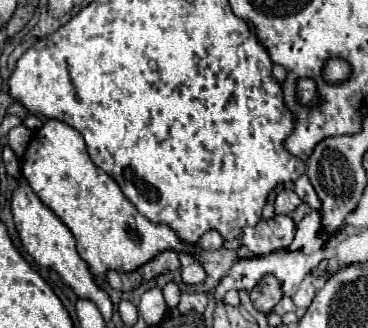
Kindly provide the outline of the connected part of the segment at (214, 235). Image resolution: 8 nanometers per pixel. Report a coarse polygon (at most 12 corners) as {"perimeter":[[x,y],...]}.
{"perimeter":[[217,230],[199,238],[201,250],[219,250],[223,238]]}

